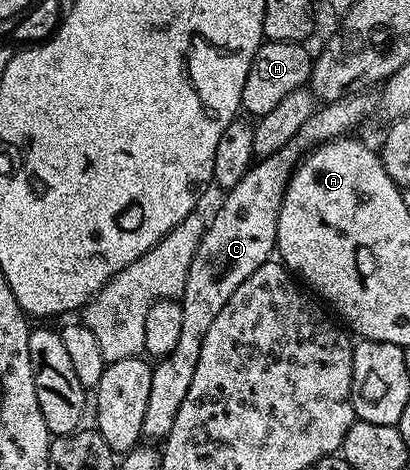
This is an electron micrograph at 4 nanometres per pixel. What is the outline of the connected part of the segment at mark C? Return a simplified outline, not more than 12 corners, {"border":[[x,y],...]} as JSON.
{"border":[[368,91],[322,103],[224,193],[153,364],[142,433],[164,441],[227,298],[270,263],[289,175],[344,137]]}

